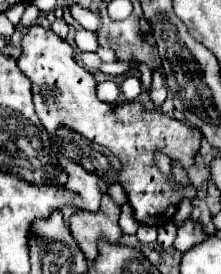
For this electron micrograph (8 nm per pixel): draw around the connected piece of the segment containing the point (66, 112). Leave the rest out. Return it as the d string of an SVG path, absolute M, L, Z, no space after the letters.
M32 25L26 31L22 39L22 53L16 63L32 83L36 115L50 135L56 135L56 131L66 125L86 139L106 145L122 161L120 183L140 224L155 227L164 225L174 217L182 199L192 200L195 197L196 190L193 187L164 179L156 167L154 155L160 151L170 157L173 165L181 163L184 170L188 171L196 161L200 141L204 137L198 127L176 121L162 109L146 109L138 99L126 101L122 105L100 101L96 97L96 79L76 61L74 47L66 39L60 39L52 29L42 25Z

